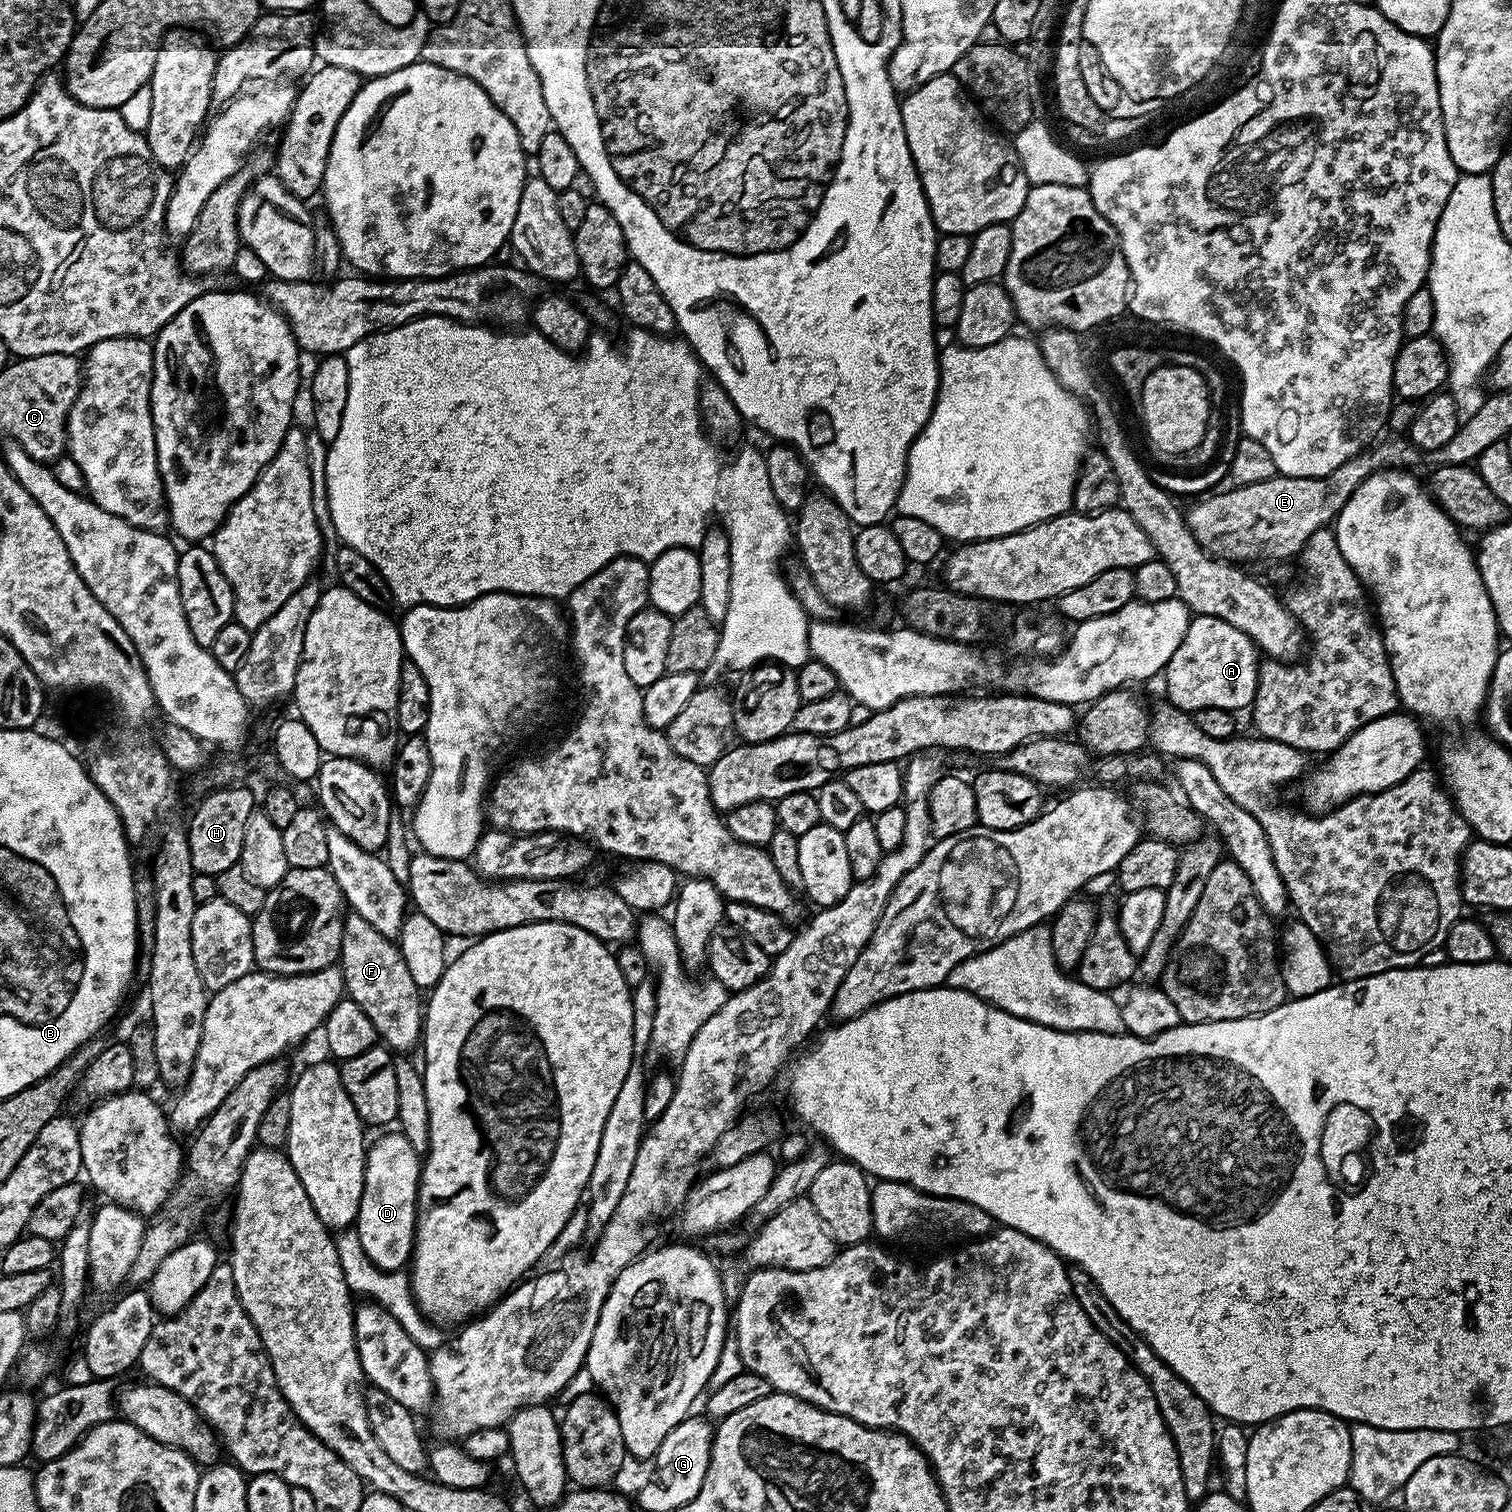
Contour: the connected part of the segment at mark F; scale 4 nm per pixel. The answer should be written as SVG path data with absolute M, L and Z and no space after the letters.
M345 915L338 967L344 975L347 999L358 1002L358 1006L366 1010L370 1022L374 1022L377 1037L393 1053L408 1054L415 1044L417 1047L421 1043L426 1011L422 1003L422 990L415 984L395 939L378 934L366 918Z

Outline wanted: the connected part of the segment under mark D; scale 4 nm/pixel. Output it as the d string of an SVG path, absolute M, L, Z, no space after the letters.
M388 1130L385 1136L380 1136L376 1141L369 1143L364 1158L364 1189L362 1202L358 1206L358 1214L354 1231L362 1242L362 1250L366 1250L366 1258L374 1266L384 1272L401 1271L411 1261L412 1245L416 1242L416 1203L420 1193L420 1170L422 1156L406 1142L406 1138L399 1130Z

